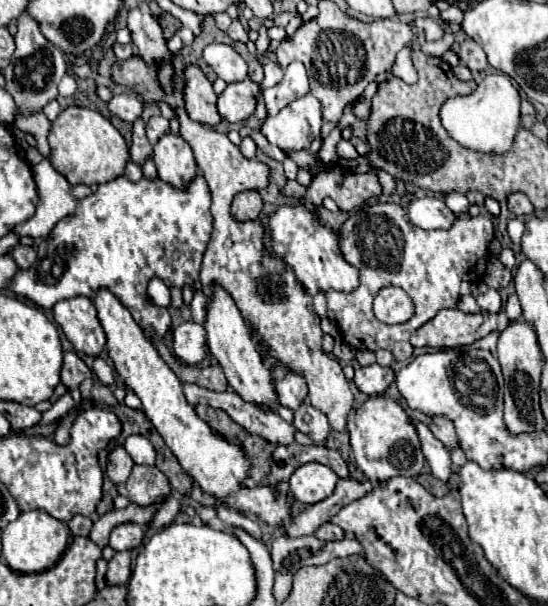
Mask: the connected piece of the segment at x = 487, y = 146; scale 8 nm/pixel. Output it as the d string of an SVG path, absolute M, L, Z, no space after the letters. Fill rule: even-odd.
M492 73L478 83L470 95L446 99L440 107L440 121L448 135L462 147L480 153L504 153L512 147L520 123L520 93L504 73Z

